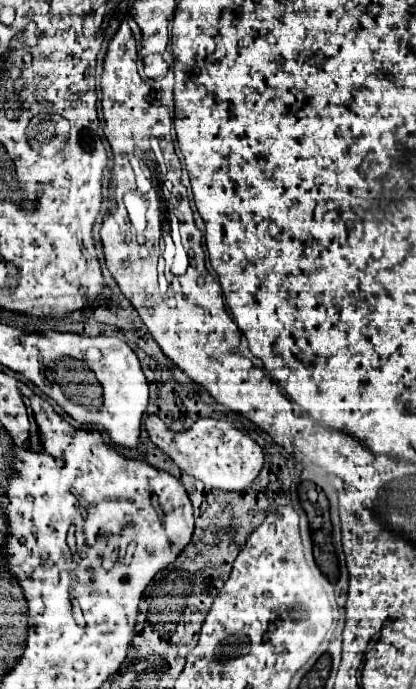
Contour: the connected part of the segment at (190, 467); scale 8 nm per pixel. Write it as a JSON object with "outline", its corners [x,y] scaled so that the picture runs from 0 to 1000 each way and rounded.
{"outline":[[[356,602],[351,626],[365,643],[385,649],[438,684],[481,695],[500,707],[587,713],[620,692],[635,672],[635,657],[625,646],[611,637],[601,637],[591,628],[582,628],[548,608],[490,605],[490,608],[476,608],[452,626],[418,628],[394,617],[394,611],[380,602]]]}

